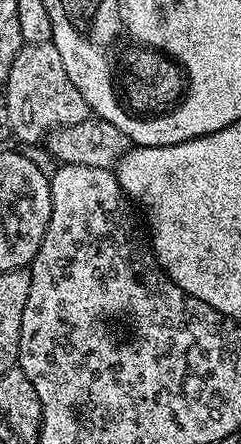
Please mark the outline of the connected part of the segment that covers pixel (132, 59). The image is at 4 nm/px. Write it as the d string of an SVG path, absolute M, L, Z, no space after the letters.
M127 42L120 50L114 91L118 94L114 104L122 116L150 124L150 120L166 120L186 108L186 100L190 100L190 92L194 92L194 76L190 76L190 64L186 64L178 52L146 44L131 46Z

